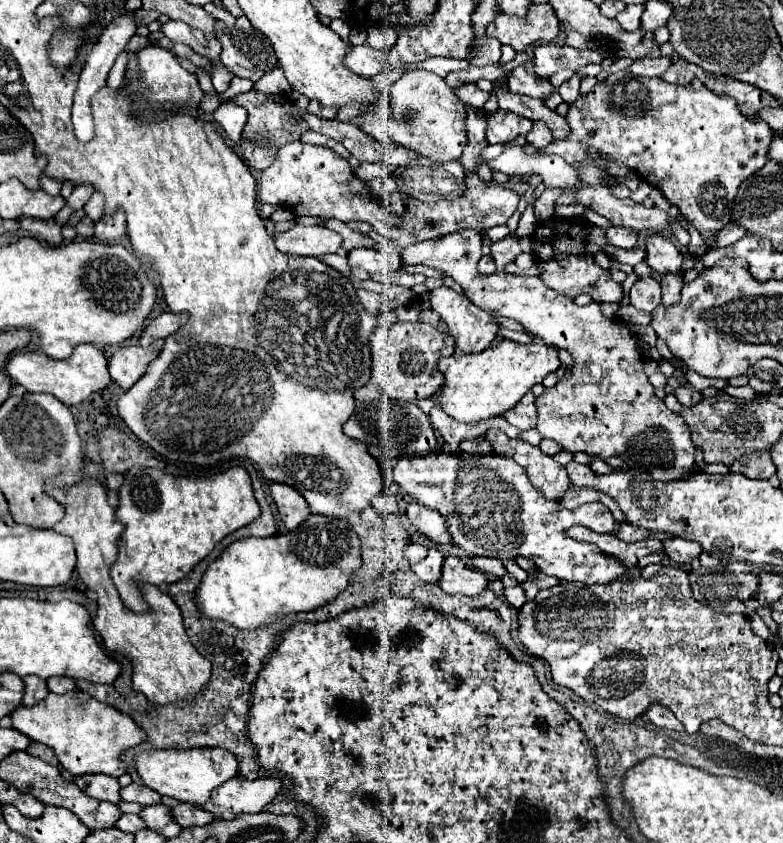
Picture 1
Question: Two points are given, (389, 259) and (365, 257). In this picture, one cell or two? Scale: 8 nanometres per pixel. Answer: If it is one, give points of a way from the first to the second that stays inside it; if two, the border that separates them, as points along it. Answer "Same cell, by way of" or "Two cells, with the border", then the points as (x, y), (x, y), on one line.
Same cell, by way of (380, 266)

